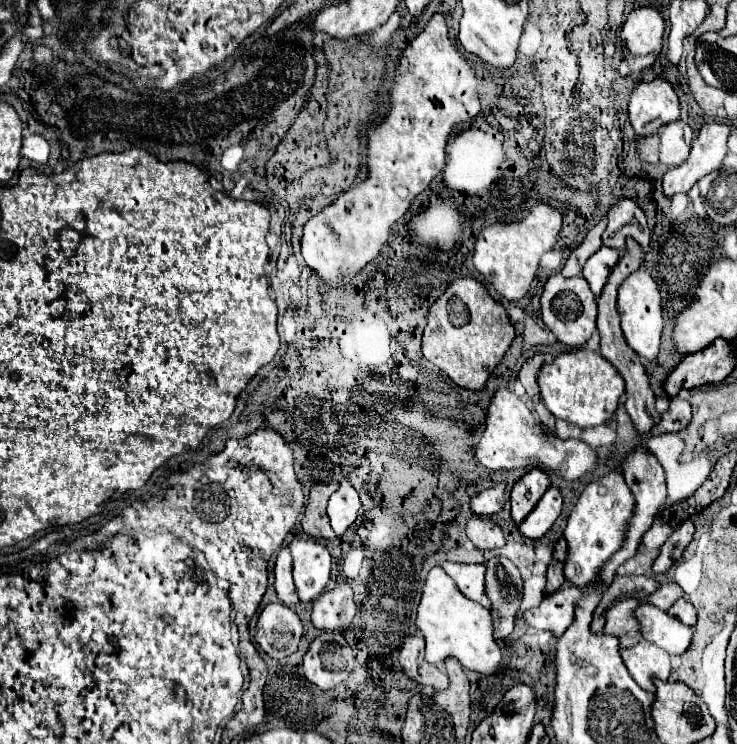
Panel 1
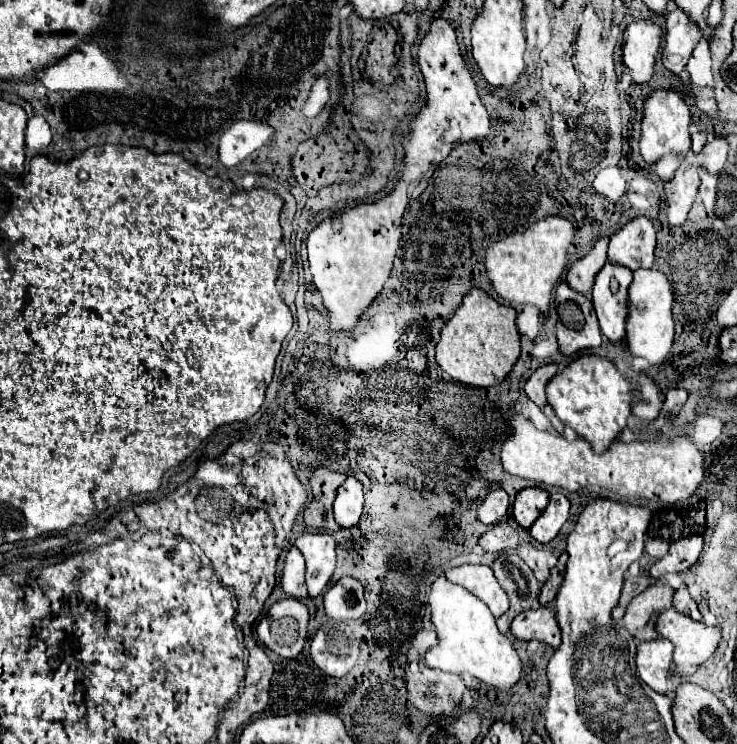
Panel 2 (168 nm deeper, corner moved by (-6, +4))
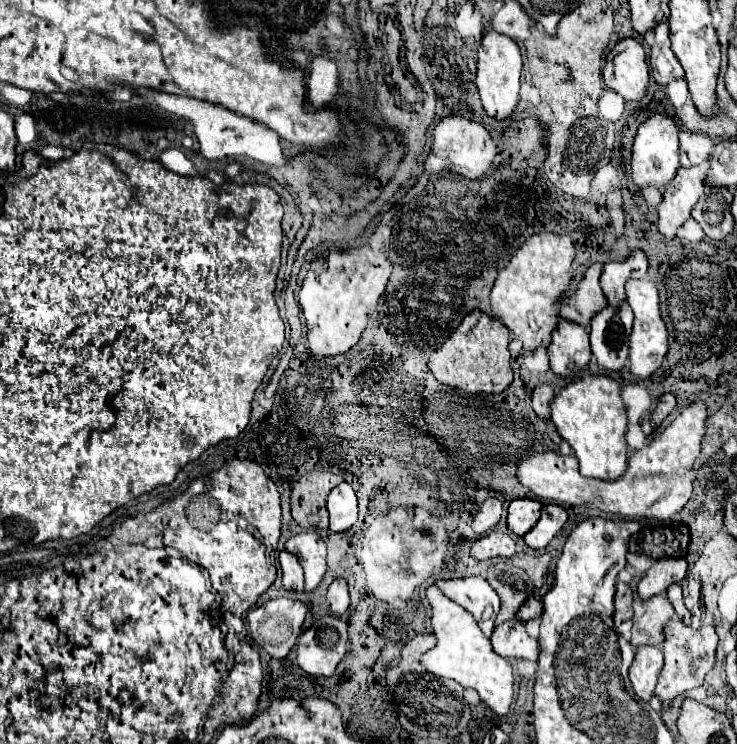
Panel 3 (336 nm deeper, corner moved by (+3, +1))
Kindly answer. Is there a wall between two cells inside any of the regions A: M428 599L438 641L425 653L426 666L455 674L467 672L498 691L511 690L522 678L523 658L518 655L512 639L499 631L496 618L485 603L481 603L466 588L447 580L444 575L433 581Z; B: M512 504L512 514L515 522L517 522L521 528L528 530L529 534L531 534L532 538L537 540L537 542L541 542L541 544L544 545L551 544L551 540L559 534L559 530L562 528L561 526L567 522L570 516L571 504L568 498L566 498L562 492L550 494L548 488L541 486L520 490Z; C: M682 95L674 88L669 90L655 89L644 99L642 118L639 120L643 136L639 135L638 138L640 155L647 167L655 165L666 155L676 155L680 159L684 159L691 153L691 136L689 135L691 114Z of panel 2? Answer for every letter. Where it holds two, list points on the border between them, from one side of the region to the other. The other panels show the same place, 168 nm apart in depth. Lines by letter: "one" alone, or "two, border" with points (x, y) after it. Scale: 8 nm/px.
A: one
B: two, border (550, 494), (547, 505), (528, 528), (528, 531)
C: one

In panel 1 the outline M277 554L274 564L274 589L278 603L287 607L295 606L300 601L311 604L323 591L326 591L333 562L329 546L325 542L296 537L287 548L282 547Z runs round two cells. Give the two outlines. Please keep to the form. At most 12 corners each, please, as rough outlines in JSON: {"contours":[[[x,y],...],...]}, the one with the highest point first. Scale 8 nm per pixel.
{"contours":[[[296,537],[288,546],[298,598],[311,604],[326,591],[329,546]],[[289,548],[277,552],[274,586],[278,603],[300,602],[292,576]]]}

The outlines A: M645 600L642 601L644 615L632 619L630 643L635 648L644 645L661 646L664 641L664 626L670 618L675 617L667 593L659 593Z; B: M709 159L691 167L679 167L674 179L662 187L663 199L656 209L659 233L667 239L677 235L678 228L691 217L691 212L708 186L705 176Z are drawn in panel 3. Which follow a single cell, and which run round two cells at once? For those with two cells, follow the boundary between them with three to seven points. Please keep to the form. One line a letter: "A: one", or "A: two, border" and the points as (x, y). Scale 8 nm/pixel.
A: one
B: one

